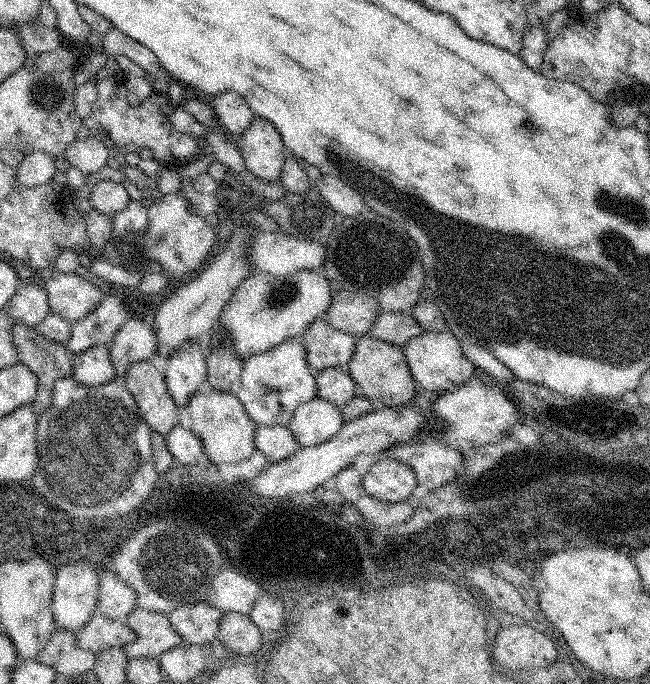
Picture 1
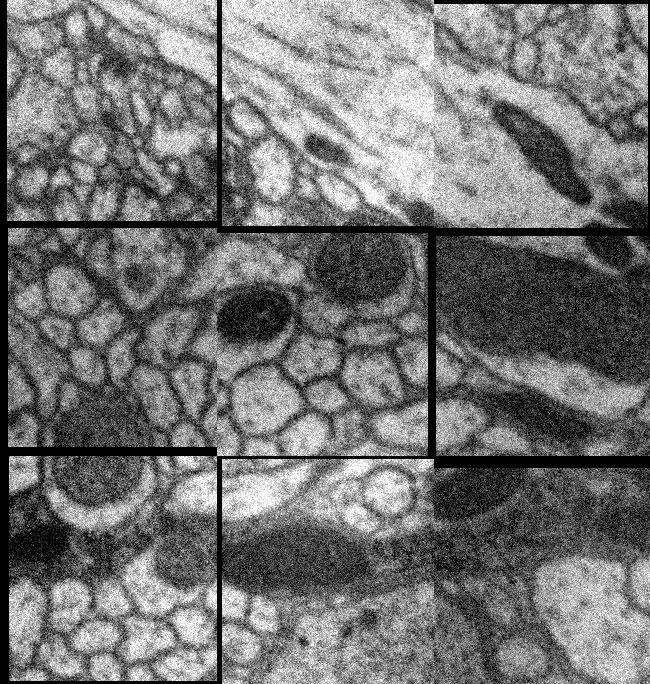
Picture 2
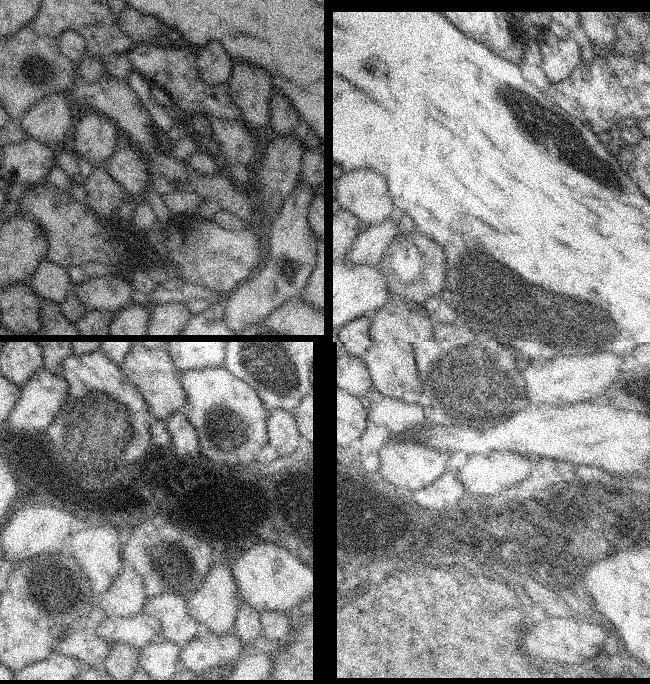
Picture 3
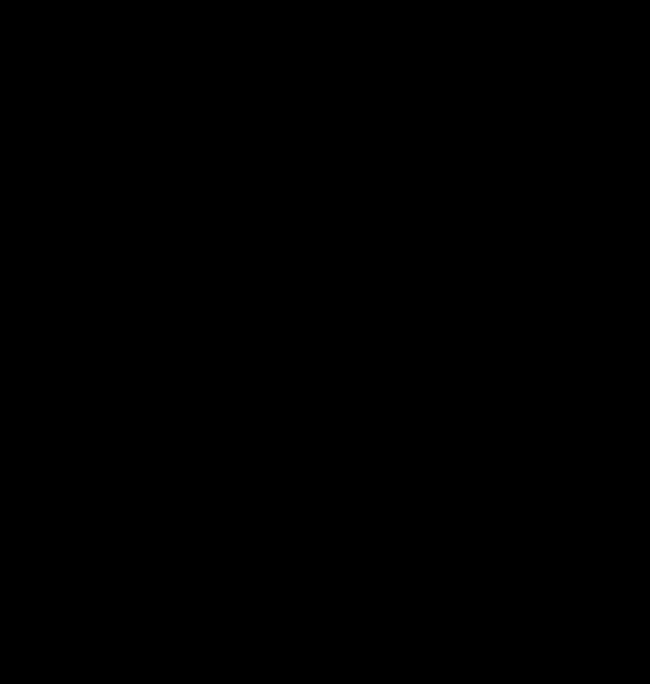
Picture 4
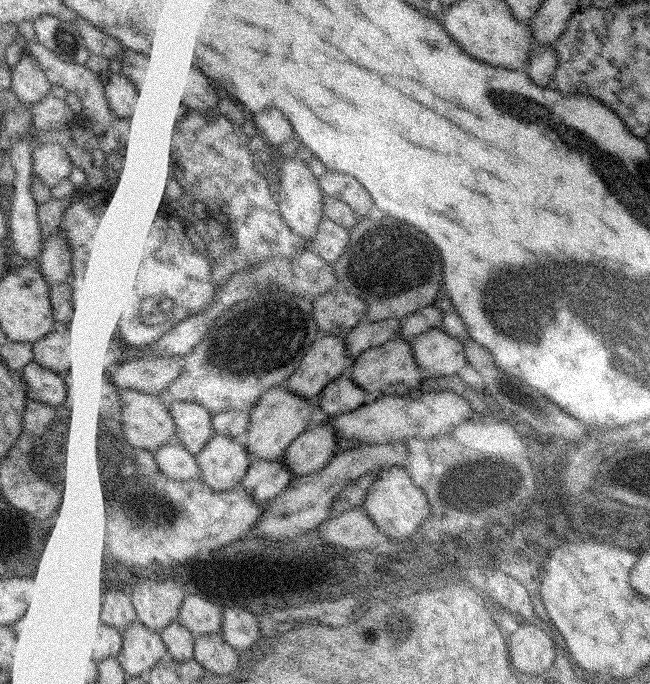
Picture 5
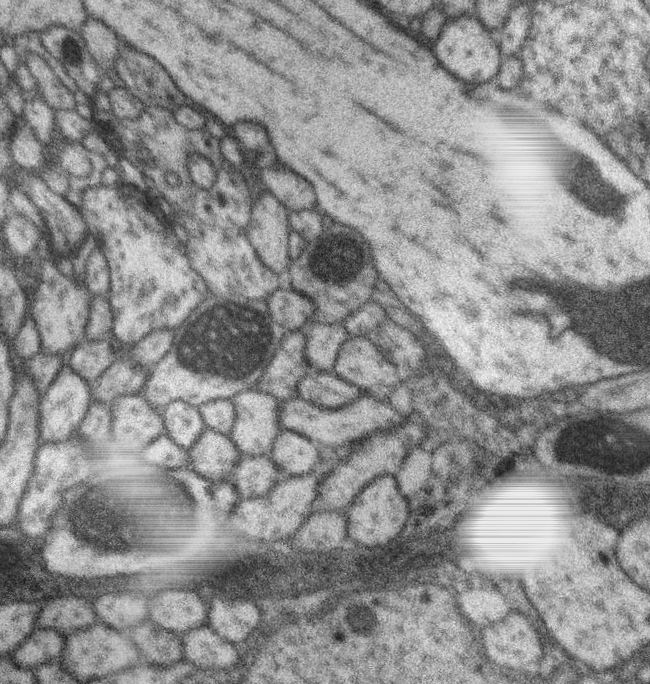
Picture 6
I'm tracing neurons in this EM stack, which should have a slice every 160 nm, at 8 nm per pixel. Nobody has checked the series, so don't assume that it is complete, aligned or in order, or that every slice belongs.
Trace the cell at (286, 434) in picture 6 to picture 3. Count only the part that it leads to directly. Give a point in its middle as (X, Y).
(343, 417)

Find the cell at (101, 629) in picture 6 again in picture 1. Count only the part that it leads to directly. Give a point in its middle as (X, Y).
(157, 636)

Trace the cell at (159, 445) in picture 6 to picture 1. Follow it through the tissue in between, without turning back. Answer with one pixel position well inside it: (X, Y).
(186, 448)

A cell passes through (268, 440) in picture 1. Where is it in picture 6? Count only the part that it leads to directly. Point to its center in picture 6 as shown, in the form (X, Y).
(256, 475)

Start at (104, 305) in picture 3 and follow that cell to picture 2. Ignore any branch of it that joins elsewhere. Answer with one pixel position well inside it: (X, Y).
(71, 291)

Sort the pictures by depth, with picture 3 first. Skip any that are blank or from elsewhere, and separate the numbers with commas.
3, 1, 2, 5, 6

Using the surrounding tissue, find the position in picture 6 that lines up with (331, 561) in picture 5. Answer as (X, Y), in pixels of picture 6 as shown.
(322, 556)

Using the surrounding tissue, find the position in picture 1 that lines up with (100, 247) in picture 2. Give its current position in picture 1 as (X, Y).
(93, 256)

